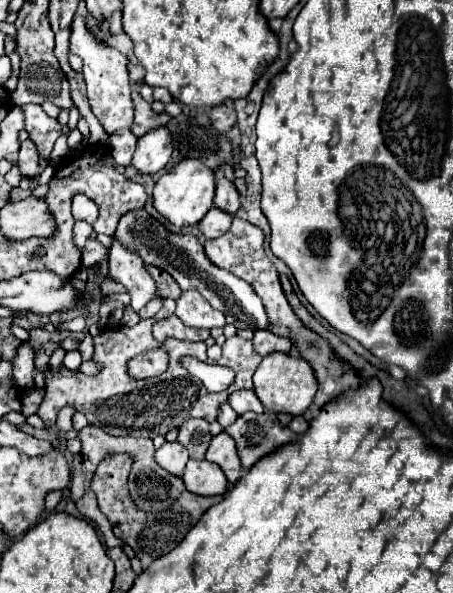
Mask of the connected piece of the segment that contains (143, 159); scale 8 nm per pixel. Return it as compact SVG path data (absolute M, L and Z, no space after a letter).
M160 126L138 138L132 164L140 174L156 174L168 164L172 150L174 146L172 146L170 130L166 126Z

